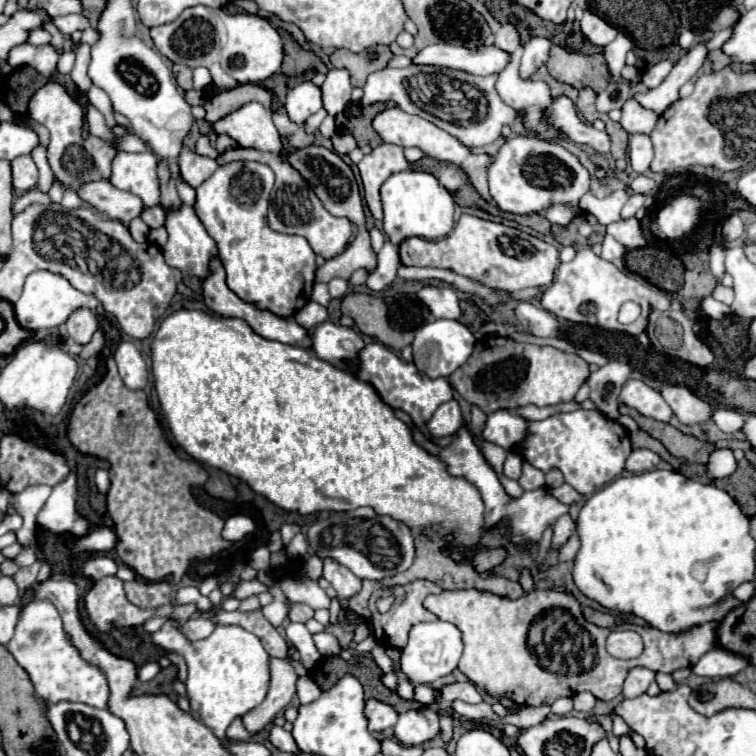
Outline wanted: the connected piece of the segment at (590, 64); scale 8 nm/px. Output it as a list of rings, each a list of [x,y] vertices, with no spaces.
[[[553,45],[551,55],[547,59],[547,69],[557,81],[569,83],[577,89],[591,87],[595,93],[603,91],[611,81],[607,61],[601,53],[581,55],[571,53],[559,45]]]

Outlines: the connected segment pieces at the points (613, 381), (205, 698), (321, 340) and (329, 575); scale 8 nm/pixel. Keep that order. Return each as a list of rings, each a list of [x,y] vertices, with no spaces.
[[[611,361],[609,365],[601,367],[599,371],[591,373],[587,383],[589,383],[589,399],[593,405],[603,411],[607,417],[617,419],[619,417],[619,405],[617,403],[617,393],[629,379],[631,367],[627,363]]]
[[[217,625],[215,631],[201,641],[189,641],[179,633],[179,637],[169,641],[169,651],[185,657],[185,689],[189,705],[199,713],[201,721],[211,727],[219,739],[225,739],[225,729],[233,719],[243,717],[245,713],[255,709],[267,695],[269,653],[265,651],[257,635],[237,625]]]
[[[323,321],[313,327],[315,355],[337,369],[349,371],[353,377],[359,373],[359,351],[365,347],[361,335],[353,329]]]
[[[323,561],[323,577],[331,583],[331,587],[337,591],[337,597],[349,599],[361,589],[359,577],[355,577],[349,569],[343,569],[341,565],[335,565],[335,561]]]

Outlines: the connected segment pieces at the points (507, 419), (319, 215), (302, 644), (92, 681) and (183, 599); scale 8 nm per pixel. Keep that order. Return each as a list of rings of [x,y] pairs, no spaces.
[[[499,409],[495,413],[491,413],[487,417],[485,429],[483,429],[483,437],[503,449],[513,449],[515,445],[523,443],[527,437],[527,421],[505,411]]]
[[[231,149],[225,151],[223,155],[219,155],[219,163],[227,163],[227,161],[237,161],[237,159],[251,159],[251,161],[259,161],[263,165],[269,165],[275,173],[275,187],[271,193],[271,207],[269,207],[269,227],[277,233],[293,233],[293,235],[303,235],[311,249],[321,255],[323,259],[333,259],[339,253],[343,253],[347,249],[349,237],[351,237],[351,221],[349,219],[339,219],[335,215],[331,215],[321,201],[317,199],[317,195],[313,193],[313,189],[307,185],[307,181],[303,181],[303,177],[299,173],[295,173],[295,169],[291,169],[291,165],[287,165],[283,159],[275,157],[273,153],[265,153],[259,149]]]
[[[291,623],[285,629],[285,635],[287,635],[287,641],[297,647],[297,651],[301,655],[303,667],[311,669],[321,659],[319,651],[315,649],[313,637],[311,637],[311,634],[307,631],[307,627],[303,623]]]
[[[33,599],[23,605],[19,613],[19,621],[15,627],[15,635],[5,645],[5,649],[13,655],[19,667],[23,667],[33,683],[35,695],[47,703],[51,701],[87,701],[97,709],[107,709],[109,687],[105,673],[87,663],[79,649],[69,641],[63,629],[63,621],[55,605],[47,599]]]
[[[177,587],[175,593],[173,593],[173,603],[175,603],[175,605],[193,603],[193,605],[197,605],[199,609],[215,609],[215,607],[211,607],[209,599],[199,593],[197,587]]]

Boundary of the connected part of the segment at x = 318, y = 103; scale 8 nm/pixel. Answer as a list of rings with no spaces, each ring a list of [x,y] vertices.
[[[303,81],[287,93],[285,109],[295,123],[303,123],[309,115],[317,113],[323,107],[321,87],[313,81]]]

